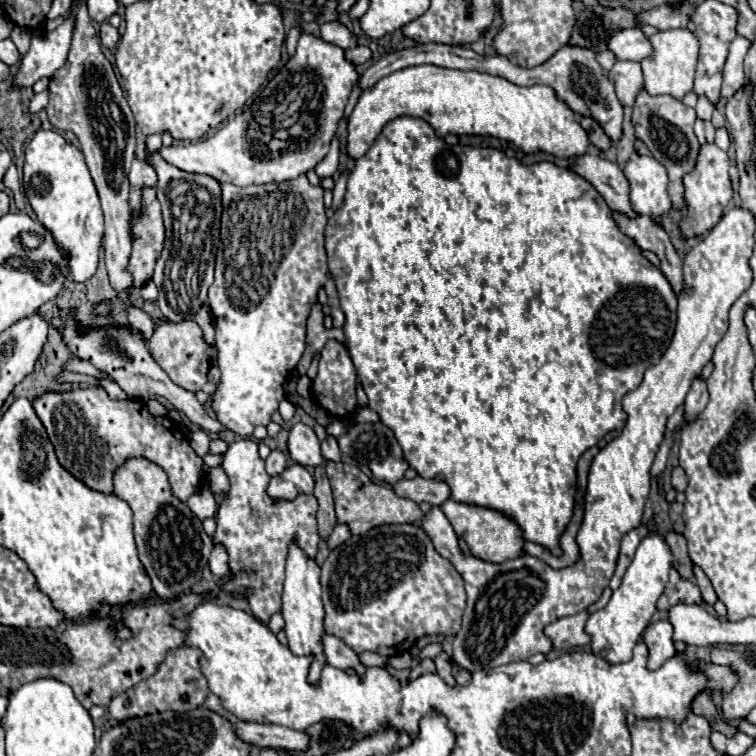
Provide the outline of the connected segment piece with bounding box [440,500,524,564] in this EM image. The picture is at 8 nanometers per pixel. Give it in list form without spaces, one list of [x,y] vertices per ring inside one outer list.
[[[446,500],[440,506],[440,510],[450,520],[452,528],[456,530],[456,536],[462,538],[468,544],[472,556],[476,556],[480,560],[486,560],[486,562],[500,564],[500,562],[506,562],[510,558],[518,558],[522,554],[524,540],[522,540],[520,528],[510,518],[506,518],[504,514],[500,514],[496,510],[490,510],[490,508],[460,504],[460,502],[454,502],[454,500]]]

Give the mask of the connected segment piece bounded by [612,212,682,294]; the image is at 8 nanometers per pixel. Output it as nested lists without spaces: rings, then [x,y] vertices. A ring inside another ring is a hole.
[[[612,212],[612,218],[616,220],[618,228],[630,236],[642,250],[652,250],[658,254],[660,262],[662,262],[662,274],[668,278],[668,282],[672,284],[674,292],[680,292],[680,282],[682,282],[682,274],[680,274],[680,266],[682,260],[678,258],[666,230],[656,224],[650,216],[626,216],[620,212]]]

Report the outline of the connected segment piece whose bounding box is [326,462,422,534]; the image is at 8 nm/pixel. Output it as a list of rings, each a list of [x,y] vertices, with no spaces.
[[[326,462],[326,474],[332,486],[336,524],[346,524],[350,528],[350,534],[364,534],[370,528],[382,524],[416,524],[422,518],[422,510],[416,502],[392,494],[390,486],[374,484],[358,466],[344,462]]]

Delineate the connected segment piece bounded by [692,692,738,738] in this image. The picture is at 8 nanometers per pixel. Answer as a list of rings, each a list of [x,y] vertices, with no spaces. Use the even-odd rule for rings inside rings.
[[[702,692],[702,694],[698,694],[698,696],[694,698],[694,702],[692,702],[692,712],[698,714],[698,716],[704,716],[704,718],[710,722],[712,730],[722,732],[722,734],[728,736],[728,738],[732,738],[732,736],[738,732],[736,728],[732,728],[730,724],[726,724],[726,722],[720,718],[720,714],[716,712],[716,708],[714,708],[712,698],[710,698],[708,692]]]

